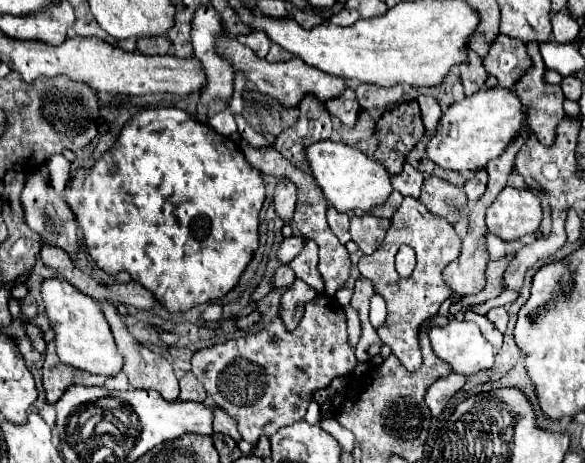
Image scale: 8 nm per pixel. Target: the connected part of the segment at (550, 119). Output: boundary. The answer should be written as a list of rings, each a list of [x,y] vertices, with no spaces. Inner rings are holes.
[[[528,43],[528,55],[532,59],[532,67],[526,75],[514,85],[518,99],[528,107],[528,125],[544,145],[552,145],[556,125],[564,117],[562,101],[564,93],[560,85],[548,85],[544,81],[546,65],[538,53],[538,43]]]

